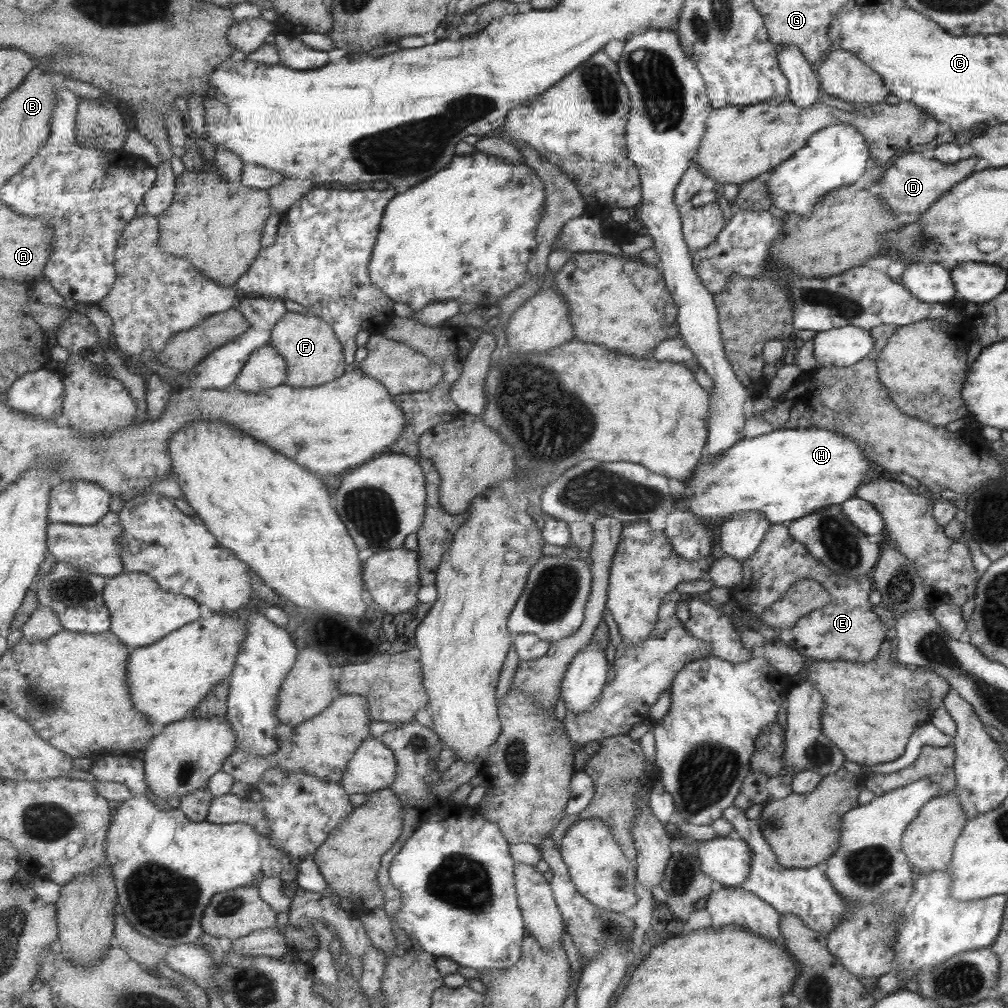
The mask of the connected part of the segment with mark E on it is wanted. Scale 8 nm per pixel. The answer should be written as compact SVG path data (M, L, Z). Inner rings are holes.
M786 524L771 525L766 530L757 552L740 564L742 580L740 590L748 600L752 614L759 616L774 601L784 596L787 590L798 584L813 582L828 594L828 601L812 611L807 618L798 618L790 629L771 630L770 639L787 645L808 660L814 661L873 661L883 642L883 626L867 602L867 594L872 590L867 576L841 578L833 574L802 545L795 542Z

